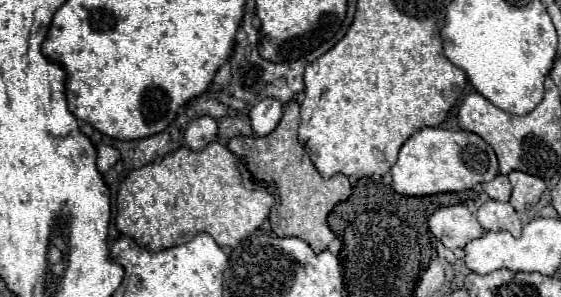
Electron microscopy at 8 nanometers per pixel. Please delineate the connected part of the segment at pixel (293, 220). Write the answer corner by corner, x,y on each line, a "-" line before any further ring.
287,102
283,110
283,118
271,134
261,138
237,136
227,144
227,148
231,154
243,160
245,168
251,172
251,180
263,182
265,188
277,198
271,208
277,210
277,218
275,220
271,218
271,230
281,238
283,236
301,238
315,252
323,252
327,250
329,242
335,240
335,234
327,224
327,214
341,200
349,198
351,184
343,174
335,174
329,180
319,176
313,162
297,142
297,128
299,128
299,104

